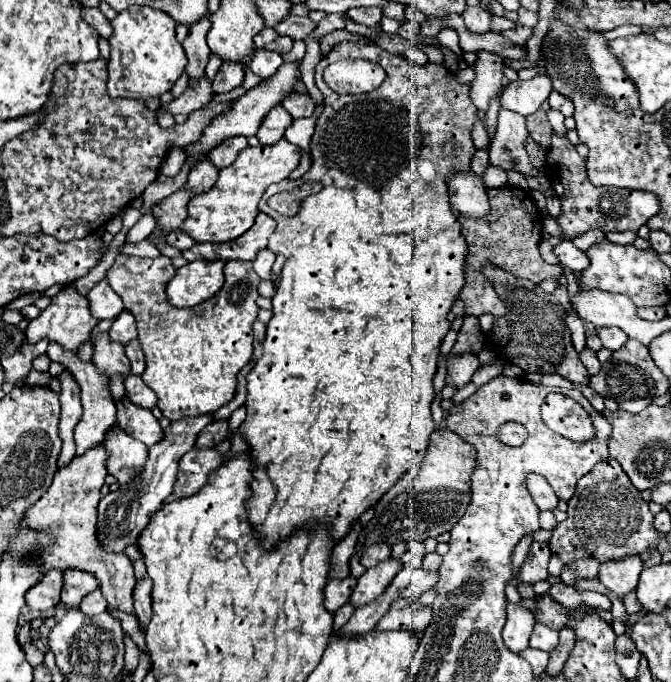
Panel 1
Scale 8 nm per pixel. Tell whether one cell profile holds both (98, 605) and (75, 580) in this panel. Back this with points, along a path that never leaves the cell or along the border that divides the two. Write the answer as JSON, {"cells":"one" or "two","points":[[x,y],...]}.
{"cells":"two","points":[[79,608],[81,601],[90,592],[100,590]]}

